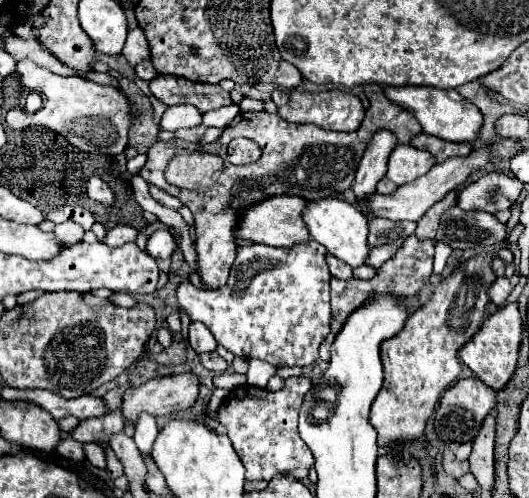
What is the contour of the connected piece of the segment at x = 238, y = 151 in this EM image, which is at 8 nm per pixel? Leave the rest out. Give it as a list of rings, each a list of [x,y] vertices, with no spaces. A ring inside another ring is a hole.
[[[235,138],[227,146],[227,162],[231,164],[251,164],[261,156],[261,148],[249,138]]]

